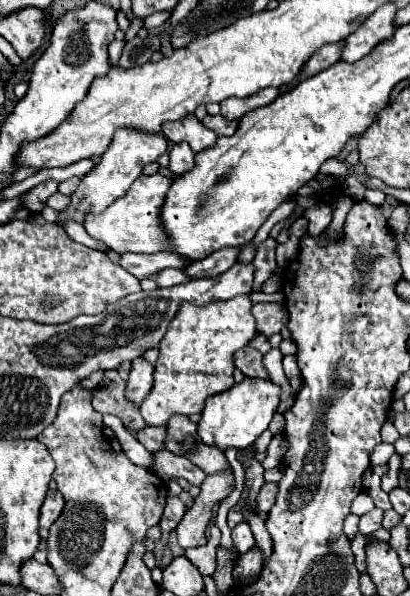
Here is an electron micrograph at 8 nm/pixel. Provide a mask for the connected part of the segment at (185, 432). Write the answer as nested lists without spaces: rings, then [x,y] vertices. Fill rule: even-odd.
[[[172,417],[166,423],[168,437],[166,437],[166,449],[190,459],[194,465],[198,465],[206,475],[212,473],[224,473],[230,469],[228,457],[218,447],[210,447],[200,441],[198,427],[188,417]]]

